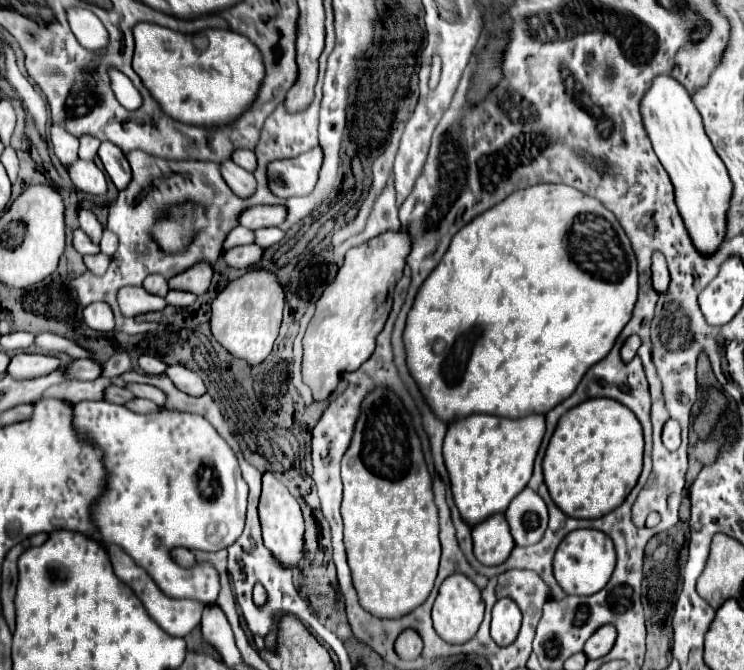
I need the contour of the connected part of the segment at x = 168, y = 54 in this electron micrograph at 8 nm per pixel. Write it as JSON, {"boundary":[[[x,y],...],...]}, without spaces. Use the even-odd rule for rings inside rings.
{"boundary":[[[138,23],[134,27],[136,53],[132,65],[142,83],[150,89],[162,109],[170,113],[170,117],[186,121],[188,125],[226,125],[226,121],[232,121],[232,117],[242,113],[242,109],[254,101],[254,93],[258,93],[264,73],[262,55],[250,39],[240,33],[232,33],[230,29],[204,29],[200,35],[206,39],[206,45],[198,45],[198,35],[182,35],[162,25]]]}

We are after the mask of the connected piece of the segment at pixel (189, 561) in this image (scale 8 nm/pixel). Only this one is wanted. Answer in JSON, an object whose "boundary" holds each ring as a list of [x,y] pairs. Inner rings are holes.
{"boundary":[[[178,547],[178,549],[174,549],[172,557],[174,557],[174,559],[176,559],[176,563],[178,563],[178,565],[182,565],[182,567],[194,567],[194,565],[196,565],[194,553],[192,553],[192,551],[188,551],[188,549]]]}

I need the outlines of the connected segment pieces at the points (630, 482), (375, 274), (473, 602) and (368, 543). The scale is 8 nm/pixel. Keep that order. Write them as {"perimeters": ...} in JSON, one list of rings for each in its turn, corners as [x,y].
{"perimeters":[[[[590,399],[564,413],[546,449],[542,469],[552,501],[570,517],[596,519],[614,511],[642,473],[644,439],[634,413],[614,399]]],[[[404,227],[380,233],[370,241],[352,247],[334,281],[326,285],[318,299],[316,315],[304,333],[302,375],[316,401],[326,399],[336,389],[344,371],[356,371],[374,353],[376,337],[390,315],[394,287],[402,277],[410,249],[412,237]]],[[[452,573],[450,577],[446,577],[438,589],[438,597],[432,607],[432,621],[436,633],[448,643],[468,641],[478,631],[482,617],[484,617],[484,601],[480,597],[480,589],[462,573]]],[[[376,387],[364,397],[350,449],[342,457],[342,483],[344,545],[362,607],[376,617],[402,617],[430,595],[440,541],[432,477],[412,417],[394,391]]]]}

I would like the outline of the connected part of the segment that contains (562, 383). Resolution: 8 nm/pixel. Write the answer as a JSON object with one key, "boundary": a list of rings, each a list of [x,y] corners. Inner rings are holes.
{"boundary":[[[568,185],[526,187],[510,193],[504,201],[500,201],[498,205],[494,205],[492,209],[488,209],[486,213],[478,215],[468,225],[464,225],[464,229],[454,235],[454,241],[450,243],[446,257],[442,257],[434,273],[430,273],[430,277],[422,283],[422,289],[418,291],[418,301],[414,301],[414,309],[410,311],[410,317],[406,321],[404,345],[408,355],[408,367],[432,411],[446,423],[450,423],[454,417],[470,413],[490,413],[512,419],[526,417],[530,413],[544,415],[558,403],[562,403],[566,397],[570,397],[570,393],[574,393],[584,373],[610,353],[610,349],[616,343],[616,337],[632,317],[636,297],[638,297],[636,257],[630,247],[630,239],[626,237],[614,213],[608,211],[598,199],[586,197],[584,193]]]}

